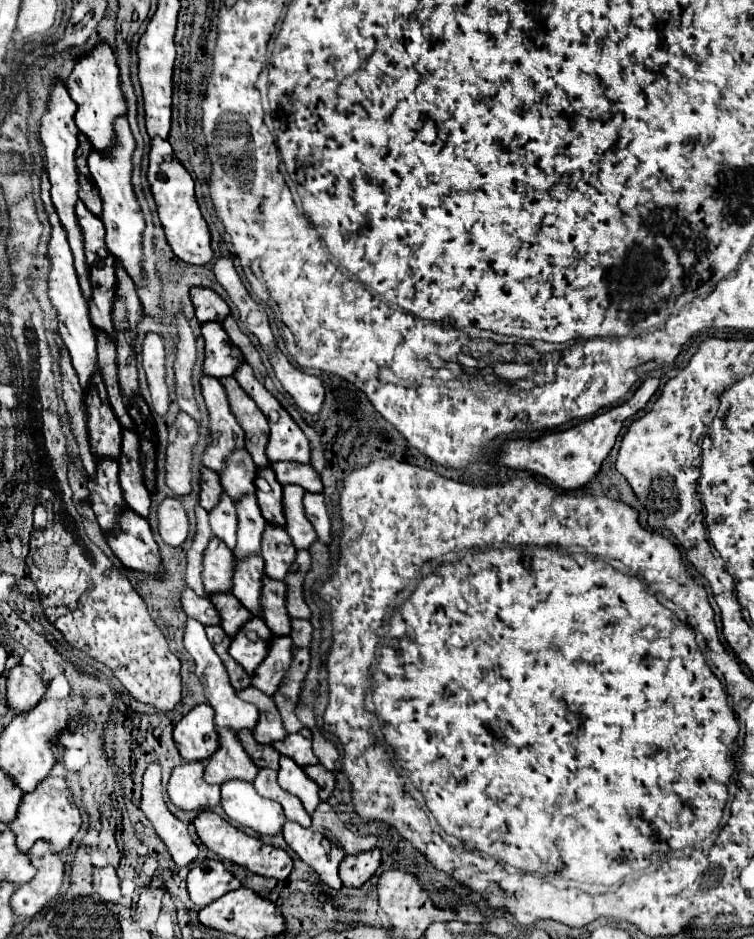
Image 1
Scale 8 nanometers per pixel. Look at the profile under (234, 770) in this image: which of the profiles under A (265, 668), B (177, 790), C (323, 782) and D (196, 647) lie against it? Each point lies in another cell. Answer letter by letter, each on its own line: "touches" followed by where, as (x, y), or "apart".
A: apart
B: touches (205, 779)
C: apart
D: touches (227, 728)

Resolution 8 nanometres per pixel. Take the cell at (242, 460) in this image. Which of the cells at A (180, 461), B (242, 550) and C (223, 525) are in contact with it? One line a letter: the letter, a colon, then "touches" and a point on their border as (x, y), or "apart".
A: apart
B: touches (244, 493)
C: touches (228, 495)

